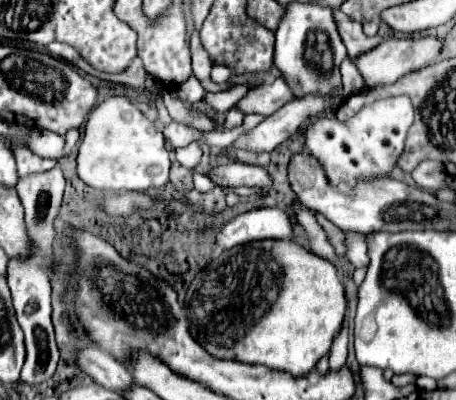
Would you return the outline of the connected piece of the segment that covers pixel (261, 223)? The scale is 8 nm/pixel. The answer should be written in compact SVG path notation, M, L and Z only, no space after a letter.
M278 207L252 209L234 217L218 231L218 245L230 249L234 245L258 241L258 239L292 239L294 221Z

